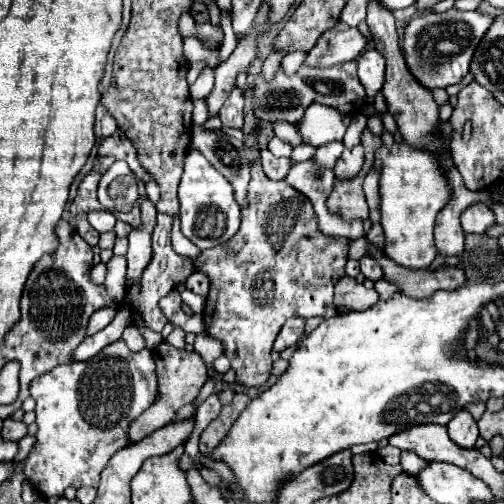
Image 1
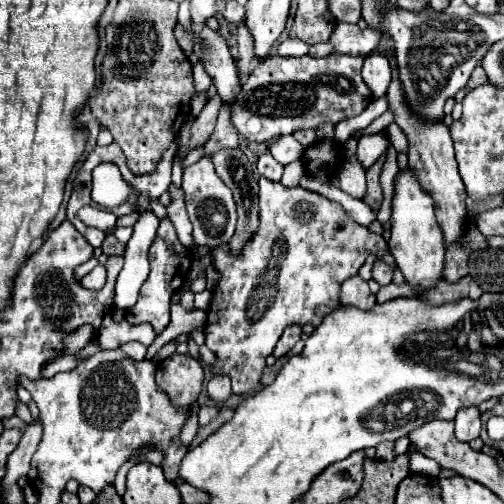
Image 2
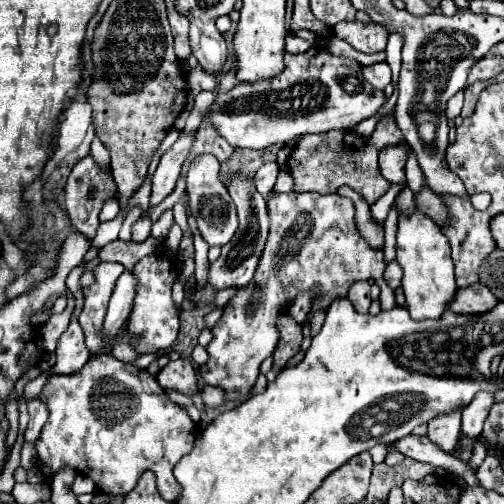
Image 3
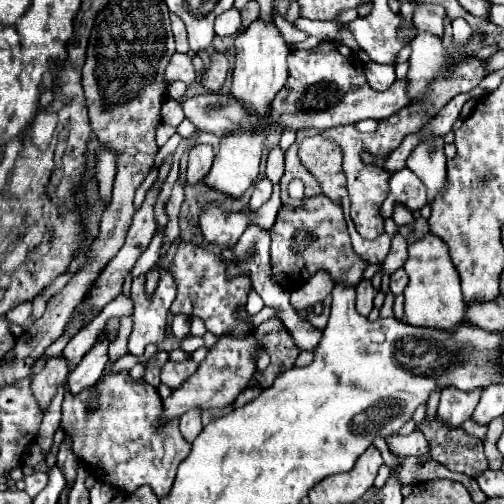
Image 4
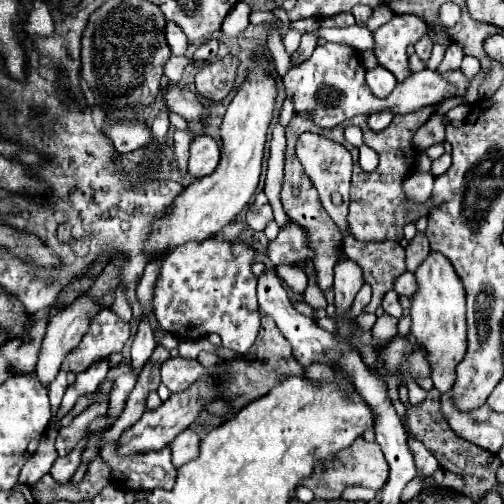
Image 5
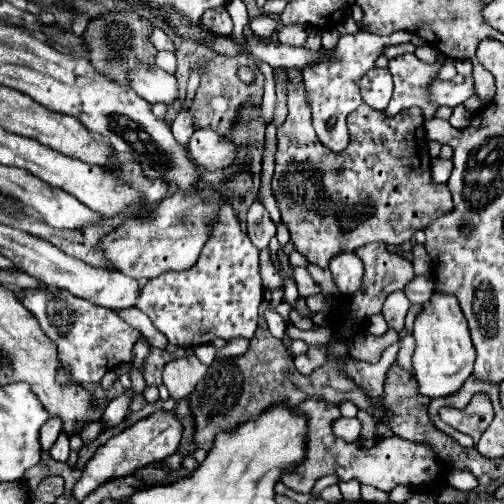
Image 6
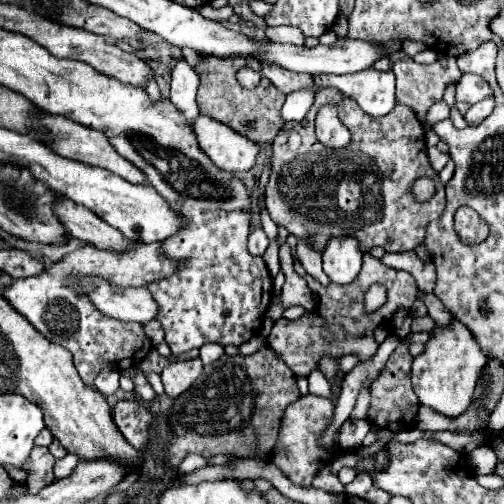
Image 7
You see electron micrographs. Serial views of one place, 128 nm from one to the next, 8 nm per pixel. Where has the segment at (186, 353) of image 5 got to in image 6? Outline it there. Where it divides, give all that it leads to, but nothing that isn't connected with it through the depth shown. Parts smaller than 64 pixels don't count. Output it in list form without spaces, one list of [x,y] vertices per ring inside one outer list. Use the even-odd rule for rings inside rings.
[[[230,340],[216,354],[218,354],[218,358],[228,358],[228,356],[240,356],[246,350],[248,350],[248,340]]]

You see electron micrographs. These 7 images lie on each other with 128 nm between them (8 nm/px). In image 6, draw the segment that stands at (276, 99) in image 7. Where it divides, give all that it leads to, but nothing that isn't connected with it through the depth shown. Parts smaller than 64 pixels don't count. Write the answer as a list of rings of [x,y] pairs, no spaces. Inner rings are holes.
[[[216,56],[210,62],[200,66],[200,86],[196,90],[196,98],[192,102],[192,106],[188,108],[190,116],[194,118],[194,130],[198,128],[212,128],[218,134],[226,134],[228,128],[232,126],[232,120],[236,116],[236,108],[242,102],[252,102],[252,104],[260,104],[262,100],[262,92],[264,92],[264,76],[262,72],[256,68],[256,64],[248,58],[248,56]],[[240,66],[248,66],[250,70],[254,70],[256,80],[252,84],[244,84],[238,78],[238,68]]]

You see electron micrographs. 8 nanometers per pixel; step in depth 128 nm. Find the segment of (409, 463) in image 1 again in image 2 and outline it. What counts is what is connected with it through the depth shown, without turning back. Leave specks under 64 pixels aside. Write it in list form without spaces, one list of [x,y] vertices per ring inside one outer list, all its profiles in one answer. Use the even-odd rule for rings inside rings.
[[[408,452],[408,460],[410,460],[410,472],[412,474],[428,474],[432,478],[436,478],[440,474],[440,466],[434,460],[428,460],[426,456],[422,456],[420,452]]]

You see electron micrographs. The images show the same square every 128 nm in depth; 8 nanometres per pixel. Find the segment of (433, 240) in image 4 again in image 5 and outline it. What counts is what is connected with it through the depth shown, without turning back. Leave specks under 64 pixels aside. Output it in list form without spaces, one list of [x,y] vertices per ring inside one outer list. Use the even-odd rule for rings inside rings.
[[[430,252],[428,258],[416,268],[414,272],[418,290],[414,292],[412,306],[410,306],[410,318],[412,328],[410,334],[432,352],[432,364],[436,364],[436,372],[432,372],[434,388],[444,394],[452,388],[454,380],[454,368],[464,358],[466,348],[466,298],[464,298],[464,286],[460,284],[460,278],[456,276],[456,270],[452,264],[440,254]]]

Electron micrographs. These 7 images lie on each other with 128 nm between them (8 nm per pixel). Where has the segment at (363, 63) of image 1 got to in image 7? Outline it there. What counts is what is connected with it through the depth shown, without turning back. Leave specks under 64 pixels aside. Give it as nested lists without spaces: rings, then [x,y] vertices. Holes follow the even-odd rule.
[[[374,68],[360,70],[354,74],[344,76],[314,76],[316,86],[334,86],[348,98],[356,100],[360,108],[370,116],[384,116],[388,114],[394,102],[394,72],[378,72]]]

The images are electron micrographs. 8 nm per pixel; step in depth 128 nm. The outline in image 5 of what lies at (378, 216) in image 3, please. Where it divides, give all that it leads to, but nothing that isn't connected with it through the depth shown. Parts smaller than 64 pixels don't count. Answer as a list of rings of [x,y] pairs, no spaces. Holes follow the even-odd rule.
[[[410,172],[402,180],[402,190],[404,190],[404,196],[410,204],[424,204],[426,198],[430,198],[430,194],[432,194],[432,184],[434,184],[432,174]]]

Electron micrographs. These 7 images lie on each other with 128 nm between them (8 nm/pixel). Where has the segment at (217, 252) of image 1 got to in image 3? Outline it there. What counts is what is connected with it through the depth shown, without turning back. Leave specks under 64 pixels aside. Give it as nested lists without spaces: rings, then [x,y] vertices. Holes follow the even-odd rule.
[[[270,192],[268,240],[250,284],[236,288],[236,294],[224,306],[222,318],[212,328],[214,338],[208,344],[210,358],[200,366],[200,376],[206,384],[224,388],[228,400],[242,400],[250,396],[250,390],[260,374],[262,360],[272,356],[280,340],[276,322],[302,292],[318,292],[312,300],[310,318],[314,312],[326,310],[336,298],[344,298],[350,284],[372,276],[380,286],[382,310],[396,306],[394,290],[382,280],[382,272],[386,268],[384,250],[372,248],[360,236],[354,212],[354,204],[340,194],[322,196],[314,192]]]

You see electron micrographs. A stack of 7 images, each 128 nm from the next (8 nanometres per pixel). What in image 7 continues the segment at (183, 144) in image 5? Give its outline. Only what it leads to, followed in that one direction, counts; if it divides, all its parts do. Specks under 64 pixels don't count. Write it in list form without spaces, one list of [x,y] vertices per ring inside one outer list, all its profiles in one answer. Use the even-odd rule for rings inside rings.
[[[180,58],[172,70],[170,100],[182,112],[182,116],[188,120],[190,126],[200,116],[198,104],[196,104],[196,90],[198,90],[199,84],[198,72],[194,68],[190,68],[184,58]]]

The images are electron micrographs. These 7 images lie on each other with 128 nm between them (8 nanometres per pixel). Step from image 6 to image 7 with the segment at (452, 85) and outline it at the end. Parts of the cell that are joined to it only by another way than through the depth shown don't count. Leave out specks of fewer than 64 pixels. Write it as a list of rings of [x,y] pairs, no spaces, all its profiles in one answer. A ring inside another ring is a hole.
[[[462,74],[462,78],[456,84],[456,102],[476,104],[490,94],[492,94],[492,90],[490,90],[488,82],[476,74]]]

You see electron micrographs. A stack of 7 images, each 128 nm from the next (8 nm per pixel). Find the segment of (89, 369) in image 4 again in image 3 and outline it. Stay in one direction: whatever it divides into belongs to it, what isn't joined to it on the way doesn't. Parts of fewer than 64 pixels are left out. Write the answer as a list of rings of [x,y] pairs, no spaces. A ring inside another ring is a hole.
[[[124,270],[114,286],[108,314],[104,320],[104,328],[108,328],[108,332],[118,332],[118,328],[124,326],[136,298],[136,286],[138,286],[136,274],[132,270]]]

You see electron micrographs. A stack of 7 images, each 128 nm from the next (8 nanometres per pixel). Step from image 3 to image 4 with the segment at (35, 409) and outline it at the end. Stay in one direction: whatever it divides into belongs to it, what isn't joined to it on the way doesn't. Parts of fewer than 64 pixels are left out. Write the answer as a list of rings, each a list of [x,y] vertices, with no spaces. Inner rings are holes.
[[[62,354],[48,358],[44,370],[32,378],[32,392],[42,412],[46,412],[56,390],[60,388],[62,382],[66,382],[66,378],[68,378],[68,364]]]

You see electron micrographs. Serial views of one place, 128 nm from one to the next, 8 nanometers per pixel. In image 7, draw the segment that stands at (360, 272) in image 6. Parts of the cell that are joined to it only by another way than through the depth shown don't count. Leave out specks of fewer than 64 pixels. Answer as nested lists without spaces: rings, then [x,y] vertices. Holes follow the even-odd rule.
[[[352,238],[330,240],[322,254],[322,260],[324,272],[336,284],[350,284],[362,268],[362,252]]]

